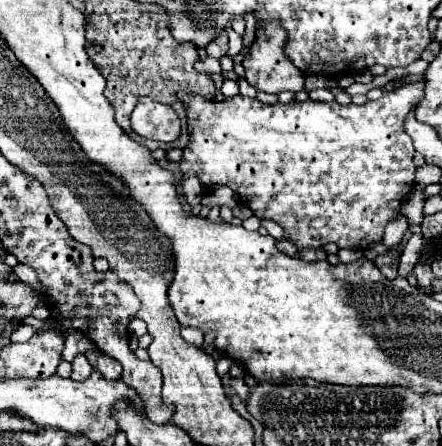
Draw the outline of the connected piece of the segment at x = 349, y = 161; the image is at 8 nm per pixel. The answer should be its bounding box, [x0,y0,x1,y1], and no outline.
[178,80,426,250]

